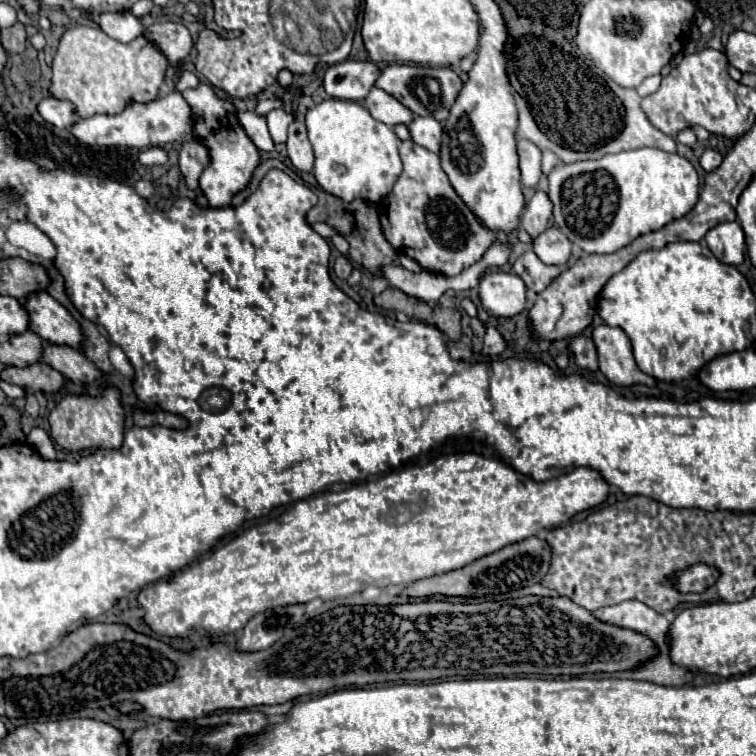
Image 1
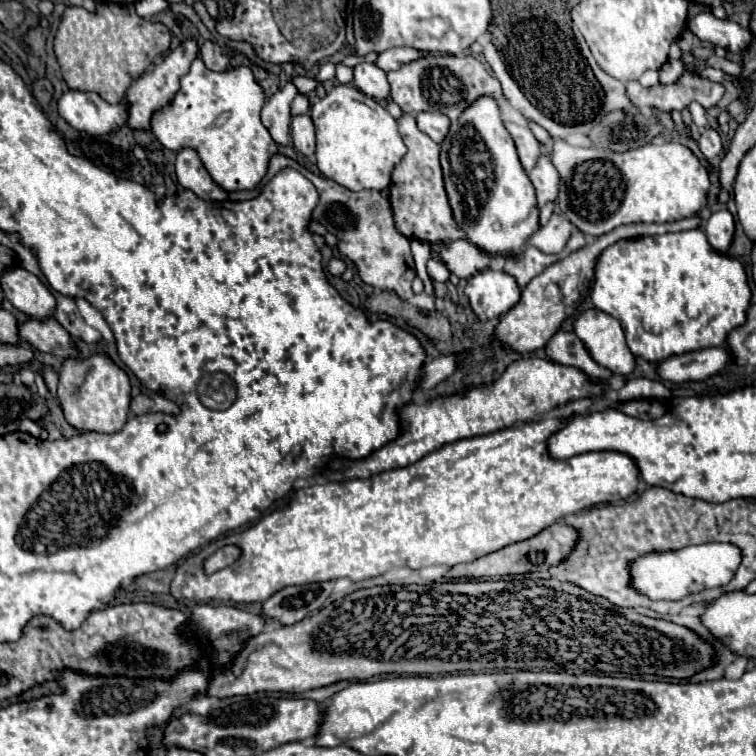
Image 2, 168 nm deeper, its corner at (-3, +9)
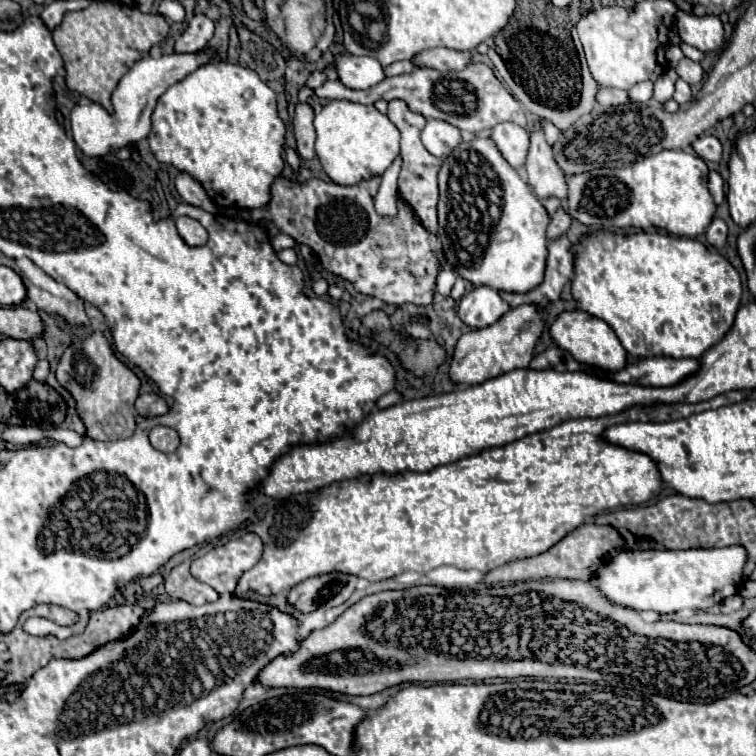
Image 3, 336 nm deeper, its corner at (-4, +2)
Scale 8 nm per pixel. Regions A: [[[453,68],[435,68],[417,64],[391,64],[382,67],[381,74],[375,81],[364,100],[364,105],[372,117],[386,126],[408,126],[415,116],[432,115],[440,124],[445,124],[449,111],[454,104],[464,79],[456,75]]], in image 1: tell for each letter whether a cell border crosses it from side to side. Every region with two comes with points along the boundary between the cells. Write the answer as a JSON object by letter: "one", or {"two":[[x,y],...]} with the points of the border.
{"A":{"two":[[374,86],[382,88],[388,94],[397,98],[415,115]]}}

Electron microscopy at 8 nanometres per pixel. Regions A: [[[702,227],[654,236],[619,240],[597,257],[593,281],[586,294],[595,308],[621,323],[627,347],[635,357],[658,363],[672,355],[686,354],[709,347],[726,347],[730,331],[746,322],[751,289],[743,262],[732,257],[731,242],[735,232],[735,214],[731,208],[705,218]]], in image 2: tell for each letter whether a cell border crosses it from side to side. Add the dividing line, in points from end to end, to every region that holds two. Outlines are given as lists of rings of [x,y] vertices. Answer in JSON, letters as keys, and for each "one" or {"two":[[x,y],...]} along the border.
{"A":{"two":[[702,226],[708,242],[719,252],[729,253]]}}

